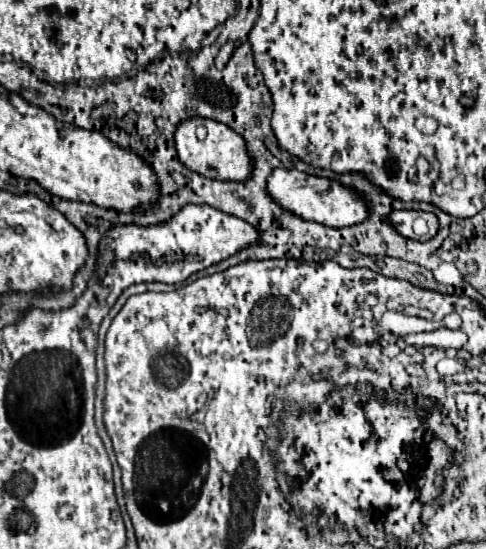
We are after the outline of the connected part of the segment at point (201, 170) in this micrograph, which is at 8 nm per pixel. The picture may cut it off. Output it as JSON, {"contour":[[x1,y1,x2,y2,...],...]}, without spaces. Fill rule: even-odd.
{"contour":[[190,118,178,126,174,138,176,138,176,150,178,150,180,162,202,176,222,180,222,182,228,182,228,180,246,182,254,172,254,158,248,154,246,140,222,122],[202,128,206,128,206,136,202,136]]}

